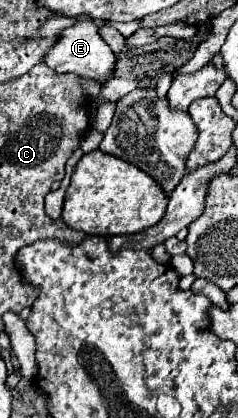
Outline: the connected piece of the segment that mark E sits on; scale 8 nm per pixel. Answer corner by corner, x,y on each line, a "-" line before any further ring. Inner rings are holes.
83,20
83,22
77,22
65,30
61,30
55,46
51,46
43,58
43,62
53,68
55,72
75,72
77,76
83,76
83,78
91,78
91,80
99,80
103,76
107,76
117,58
113,54
113,50
101,40
99,32
97,32
97,26
95,22
91,20

